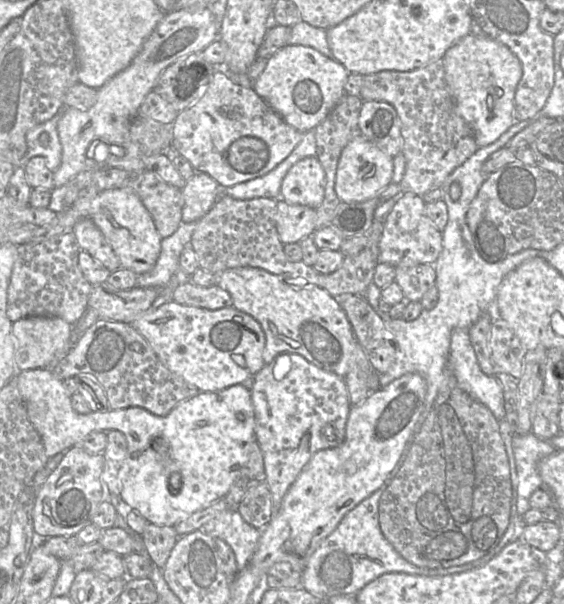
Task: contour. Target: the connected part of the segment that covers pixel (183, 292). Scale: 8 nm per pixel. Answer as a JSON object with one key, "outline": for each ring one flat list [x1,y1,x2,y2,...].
{"outline":[[191,282,175,286,172,291,172,300,182,305,209,310,233,306,231,295,220,286,199,286]]}

